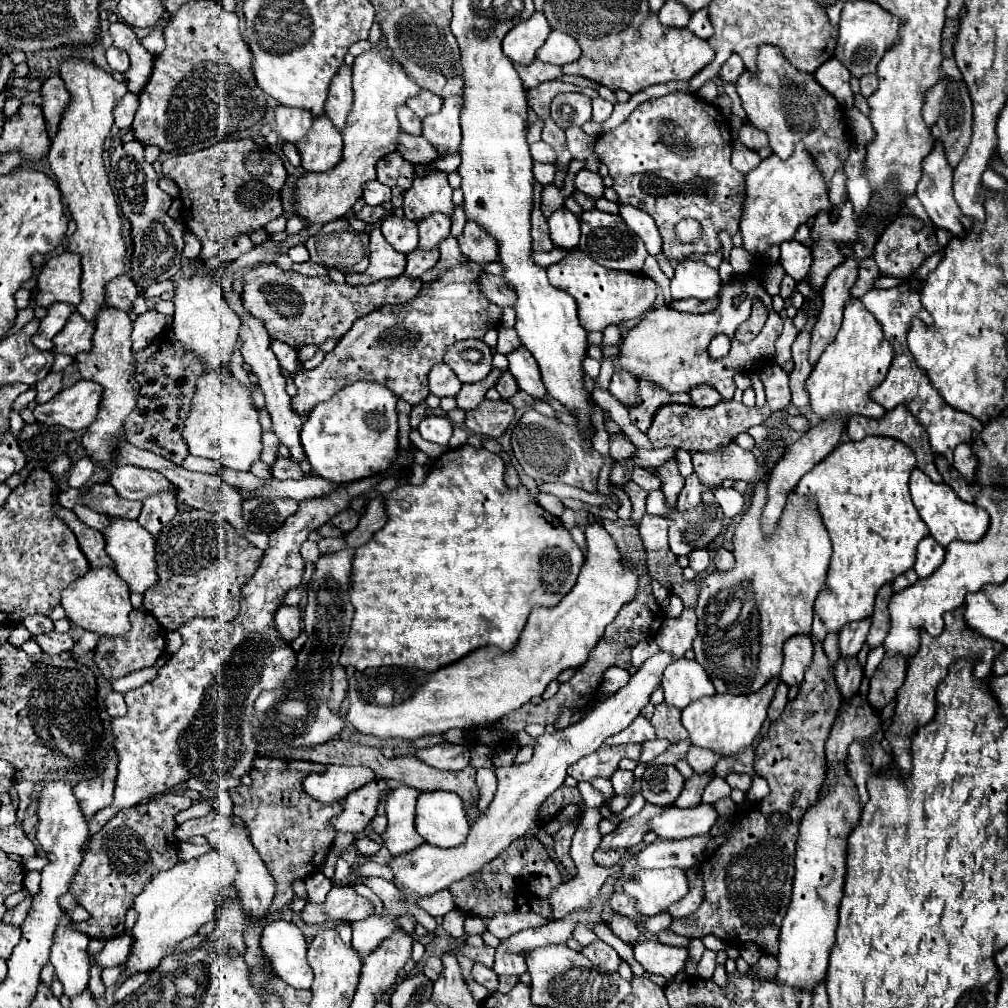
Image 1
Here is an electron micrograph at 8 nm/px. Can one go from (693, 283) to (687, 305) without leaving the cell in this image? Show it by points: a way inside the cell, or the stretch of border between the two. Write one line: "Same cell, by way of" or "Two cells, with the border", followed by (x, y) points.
Two cells, with the border (673, 298), (679, 300), (689, 298), (706, 300), (713, 299), (714, 297), (719, 296)

